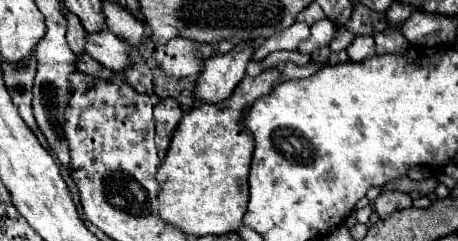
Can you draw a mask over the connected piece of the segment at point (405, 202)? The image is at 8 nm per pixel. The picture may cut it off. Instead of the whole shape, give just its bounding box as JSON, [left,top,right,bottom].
[374,191,412,219]

